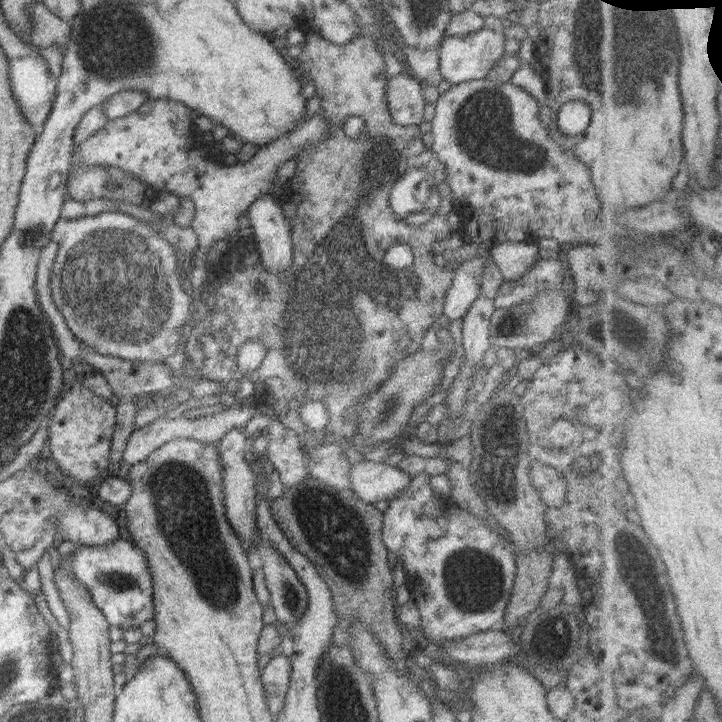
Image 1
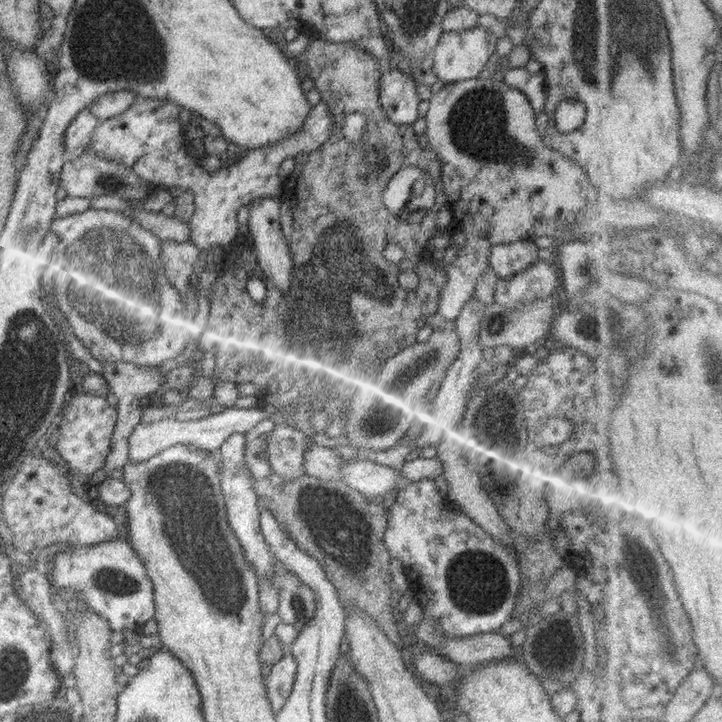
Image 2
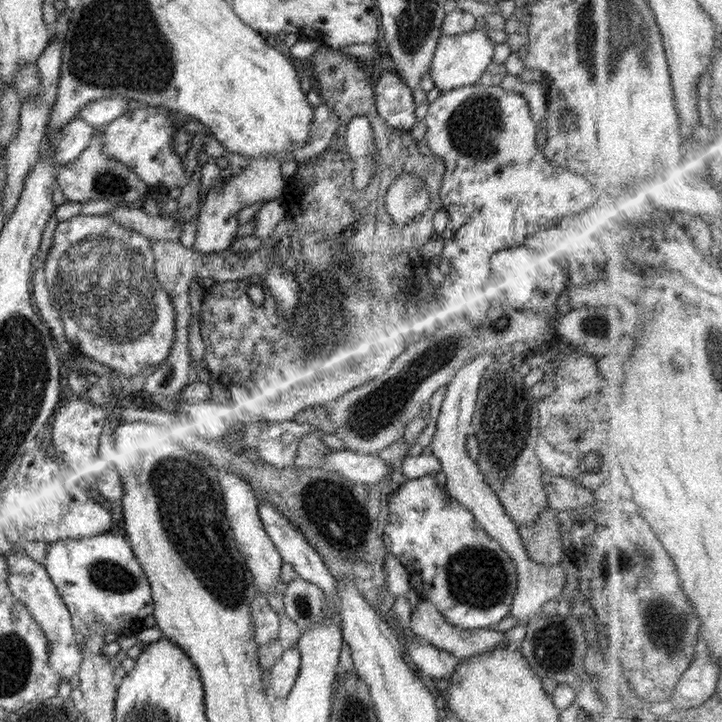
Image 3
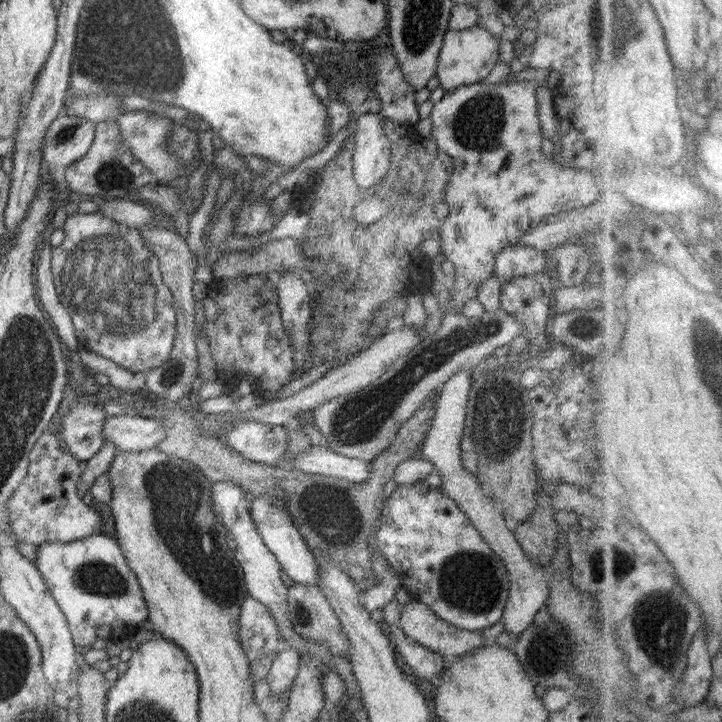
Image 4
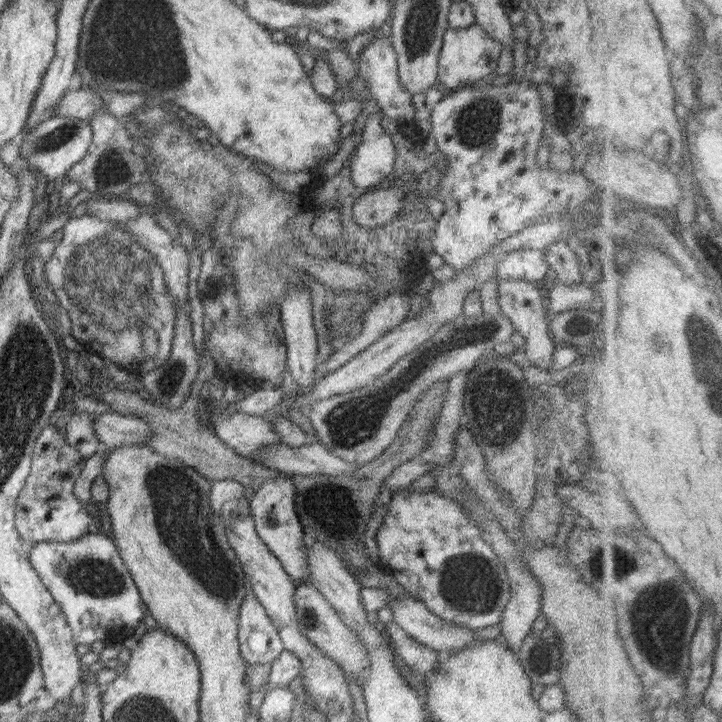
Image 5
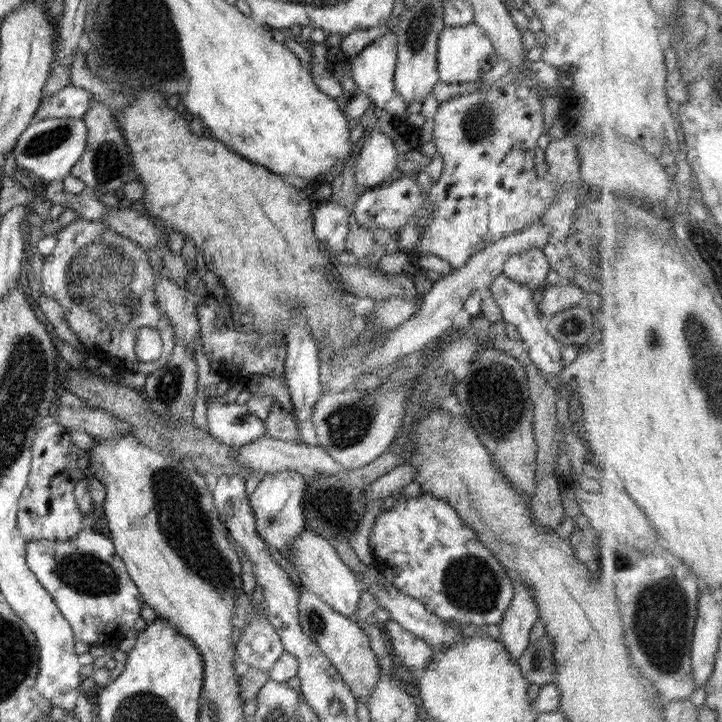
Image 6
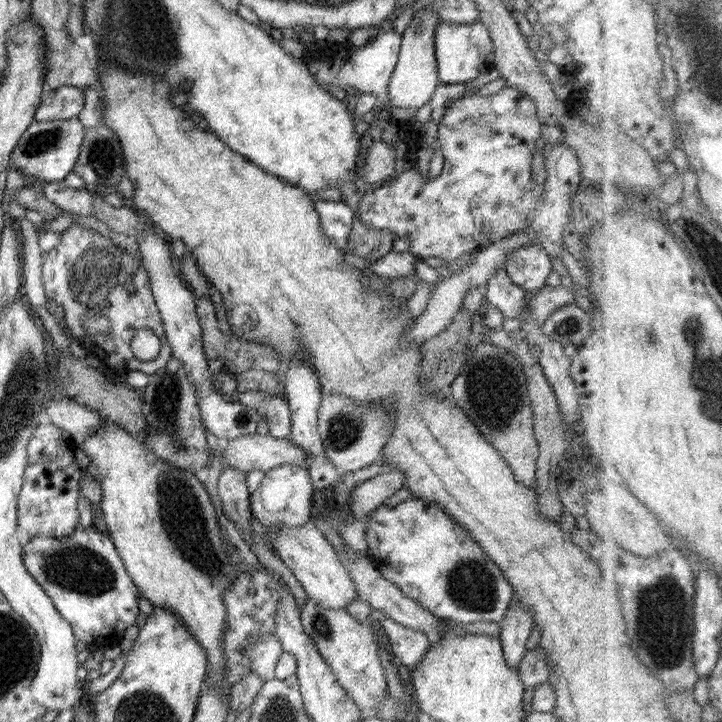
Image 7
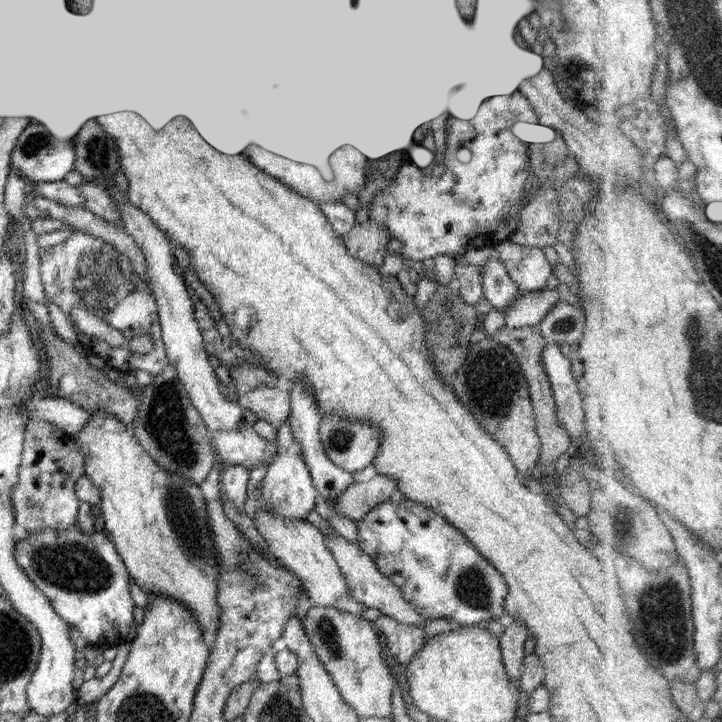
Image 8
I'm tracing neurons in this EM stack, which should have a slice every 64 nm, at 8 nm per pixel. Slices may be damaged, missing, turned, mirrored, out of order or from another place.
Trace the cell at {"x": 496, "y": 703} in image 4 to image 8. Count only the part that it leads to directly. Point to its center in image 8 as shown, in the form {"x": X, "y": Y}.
{"x": 459, "y": 677}

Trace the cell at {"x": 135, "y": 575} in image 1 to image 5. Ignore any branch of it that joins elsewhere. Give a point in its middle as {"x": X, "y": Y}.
{"x": 89, "y": 581}

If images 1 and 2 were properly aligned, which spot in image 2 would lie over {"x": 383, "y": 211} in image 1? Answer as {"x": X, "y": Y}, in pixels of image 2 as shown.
{"x": 378, "y": 209}

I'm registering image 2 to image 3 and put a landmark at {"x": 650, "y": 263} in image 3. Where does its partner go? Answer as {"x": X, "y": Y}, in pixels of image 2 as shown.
{"x": 639, "y": 264}

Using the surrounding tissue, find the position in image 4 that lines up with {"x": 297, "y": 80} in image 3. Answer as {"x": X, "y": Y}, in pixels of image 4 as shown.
{"x": 303, "y": 77}

